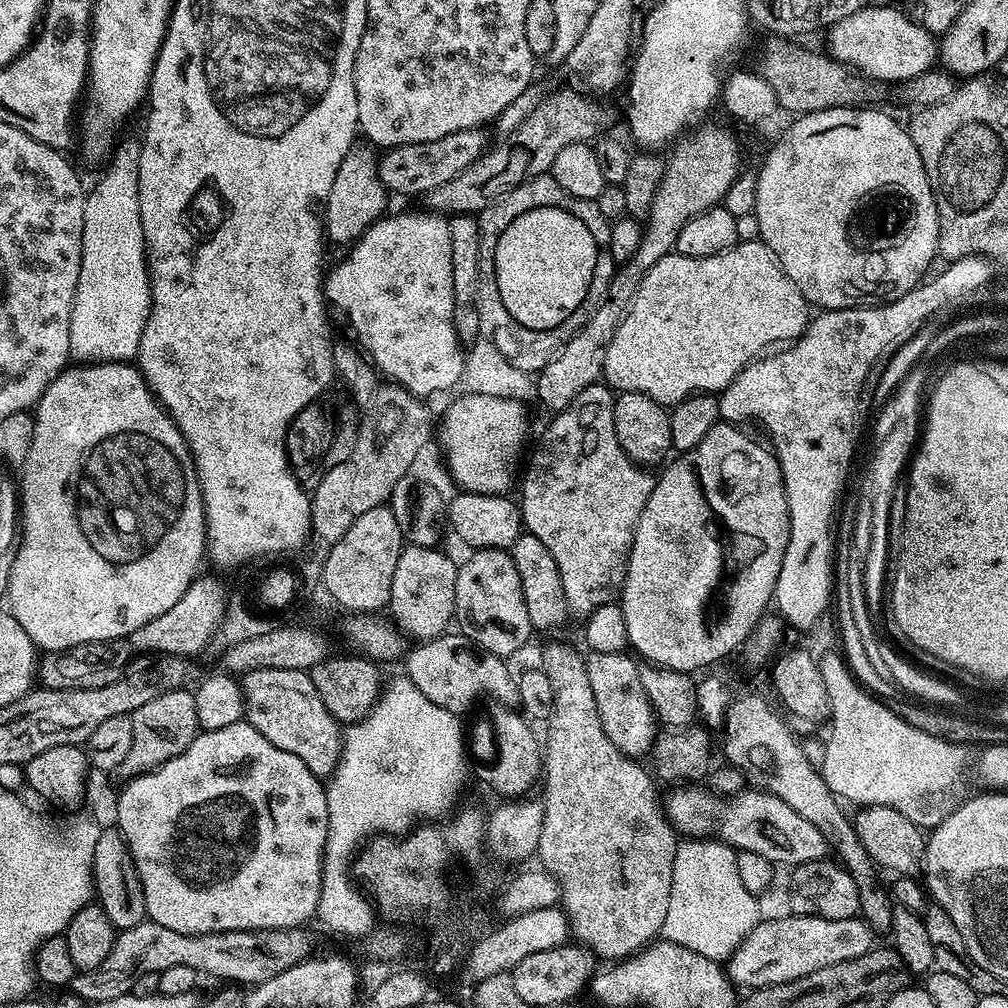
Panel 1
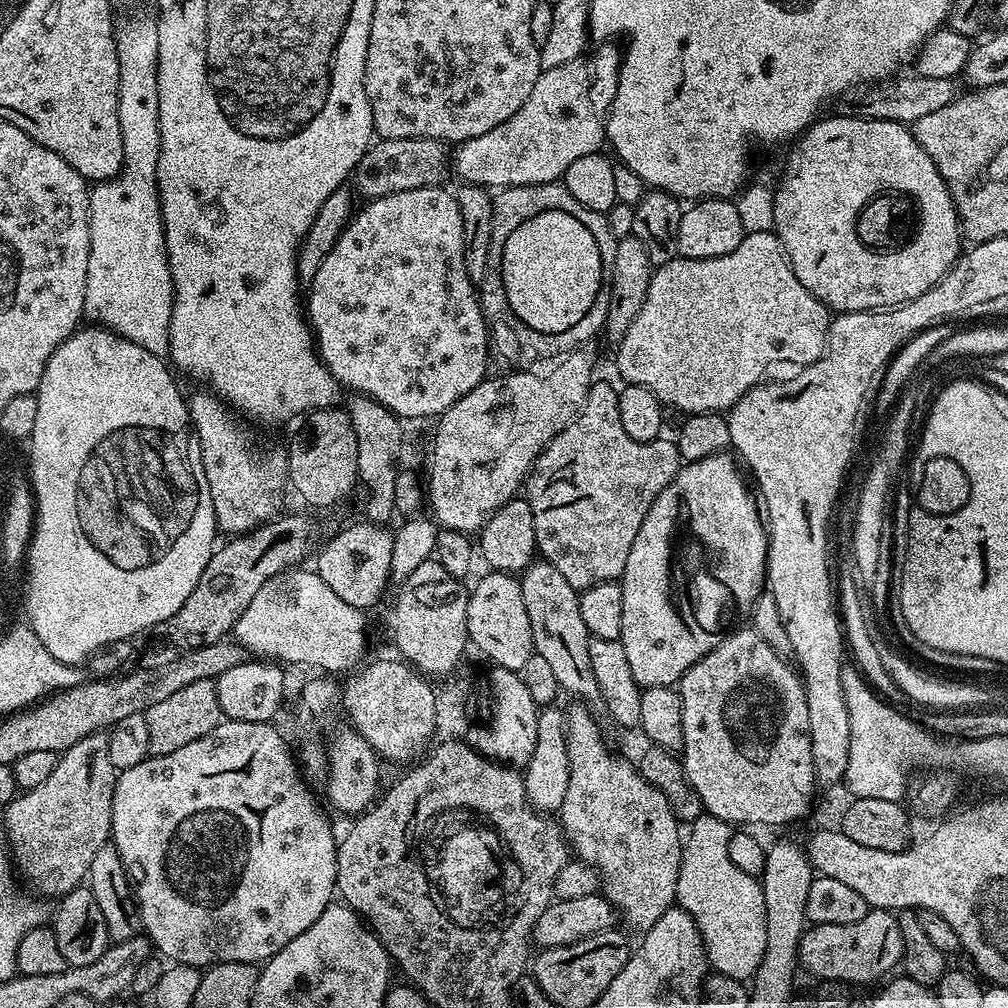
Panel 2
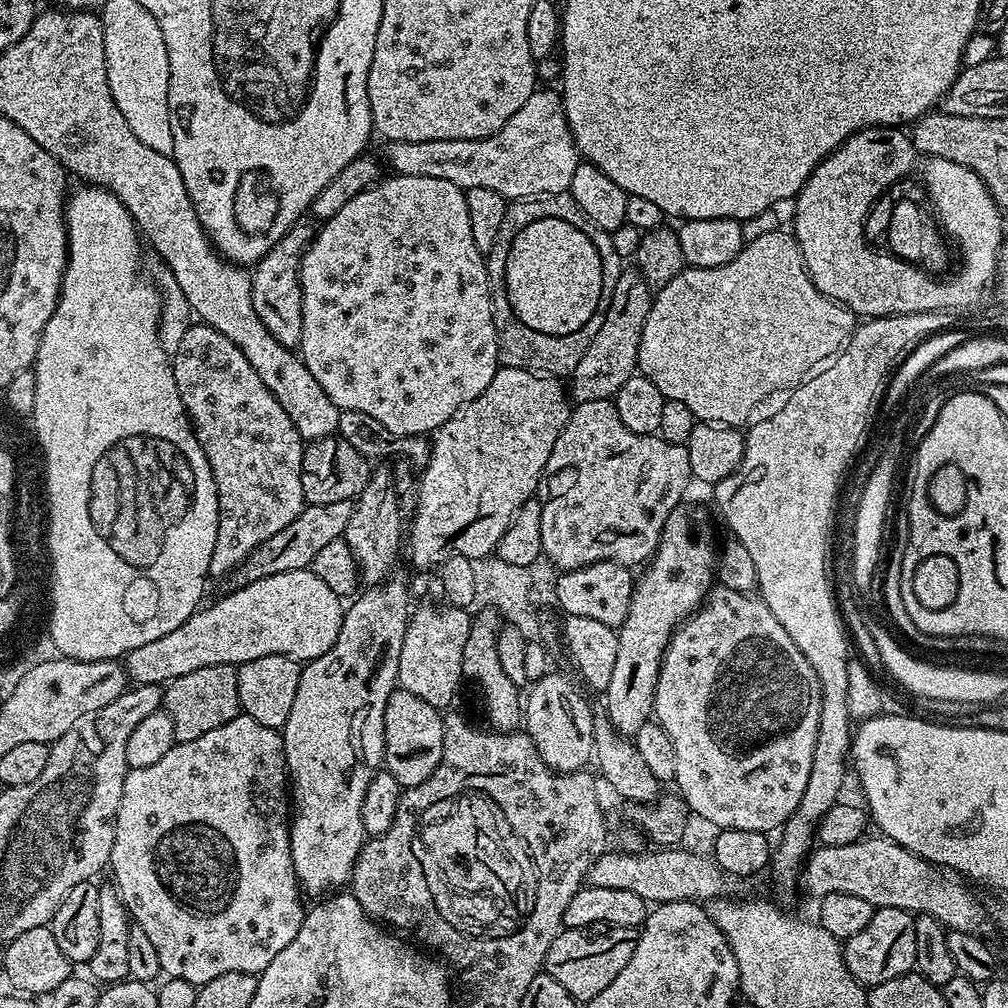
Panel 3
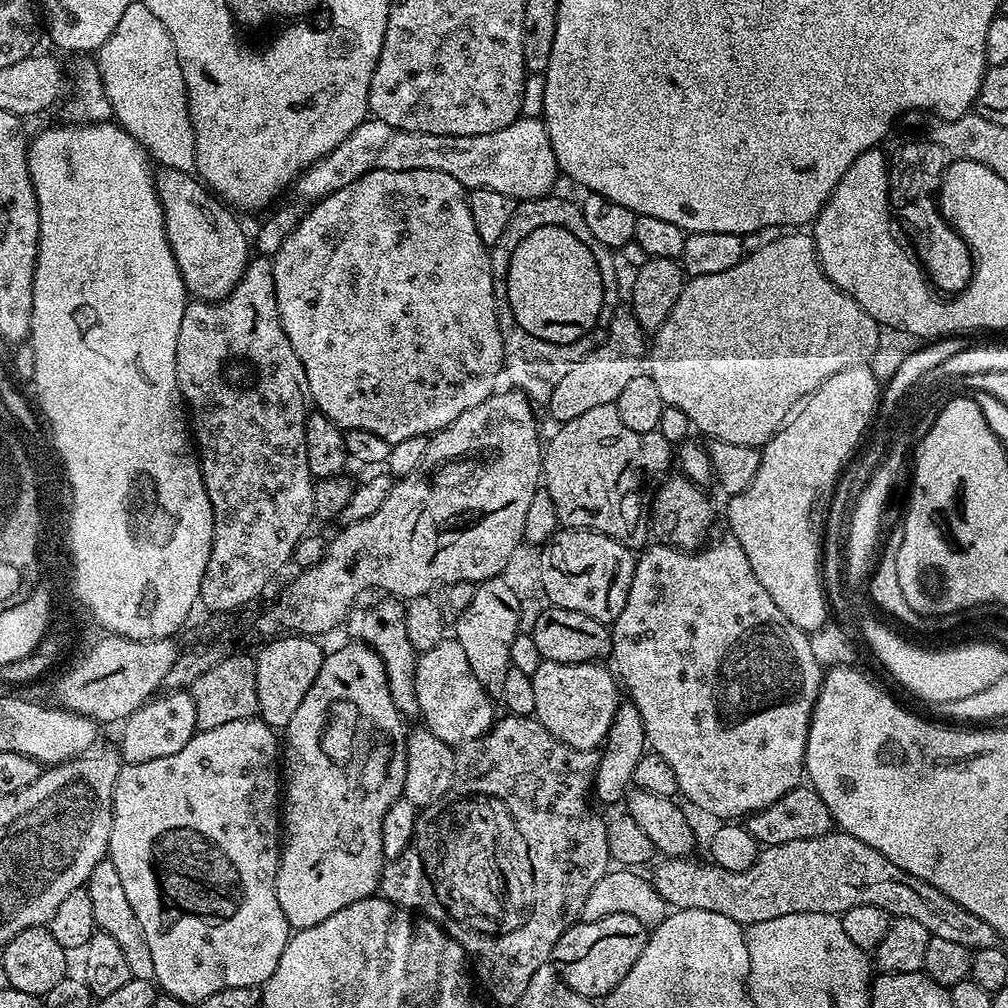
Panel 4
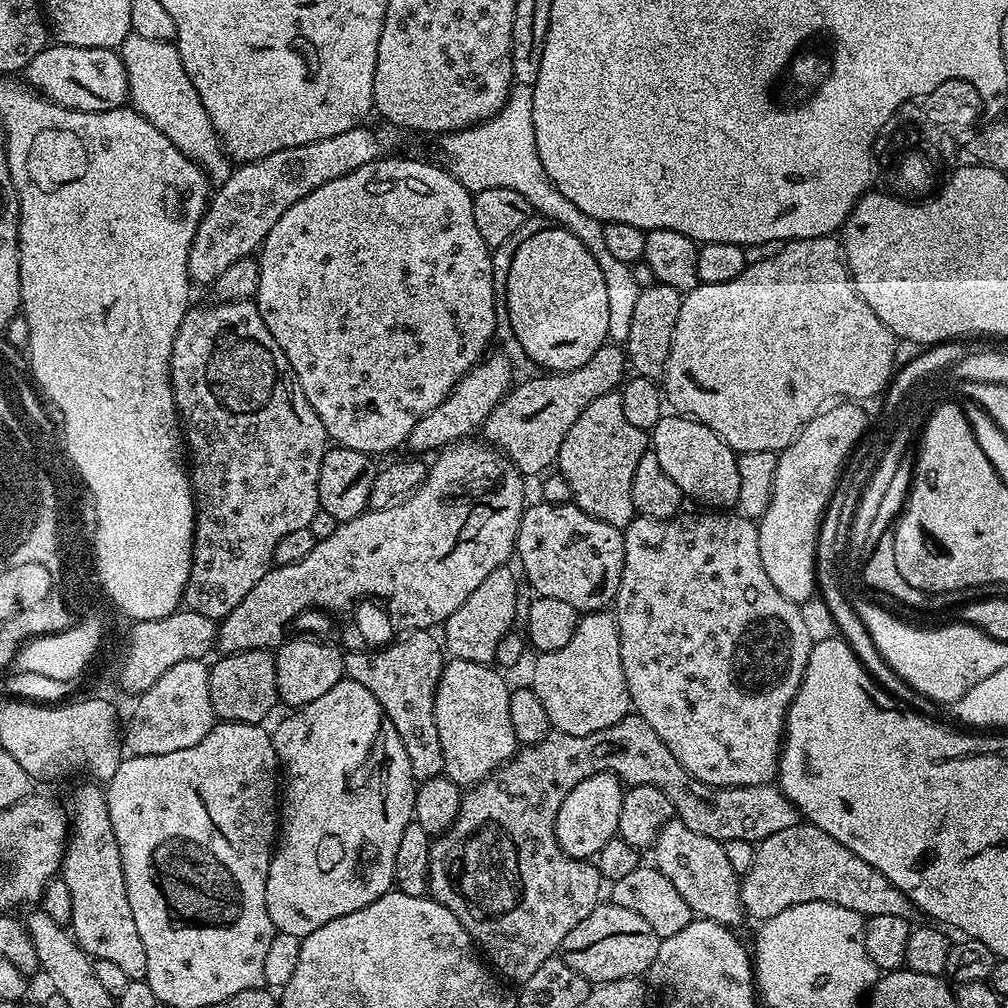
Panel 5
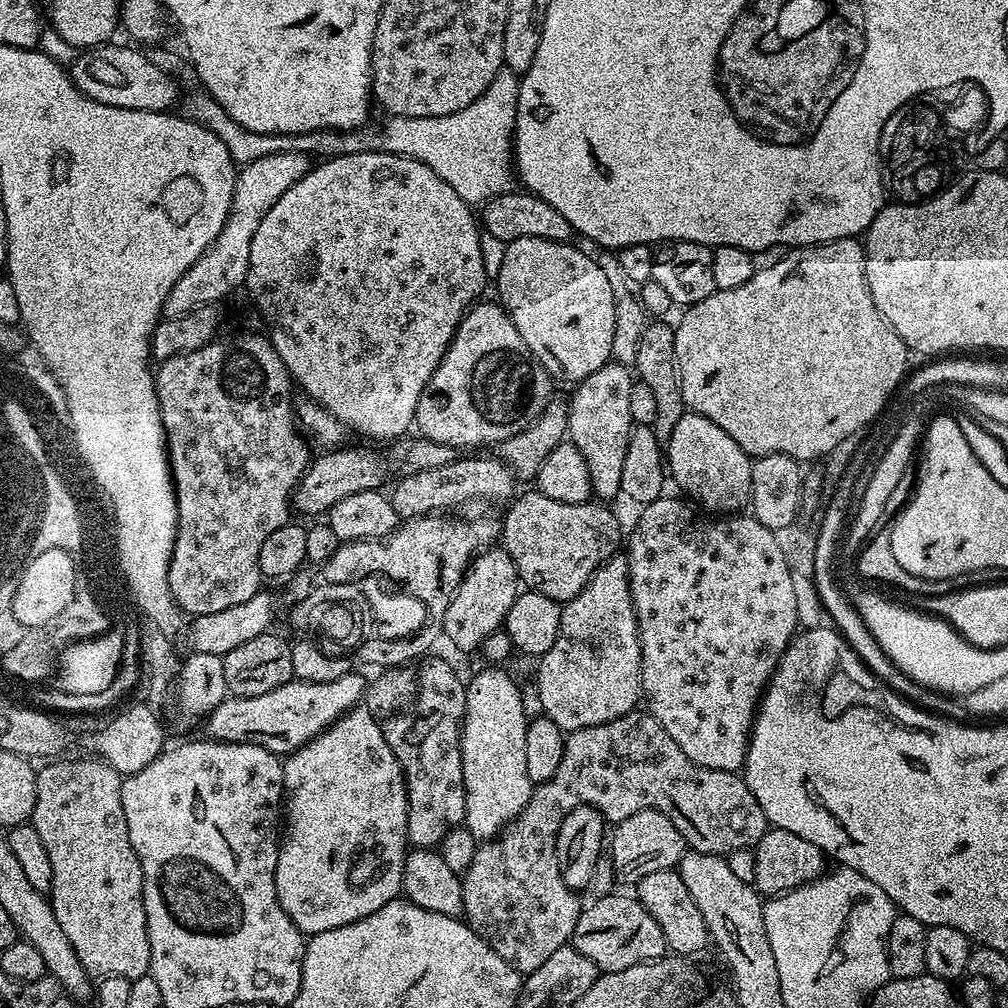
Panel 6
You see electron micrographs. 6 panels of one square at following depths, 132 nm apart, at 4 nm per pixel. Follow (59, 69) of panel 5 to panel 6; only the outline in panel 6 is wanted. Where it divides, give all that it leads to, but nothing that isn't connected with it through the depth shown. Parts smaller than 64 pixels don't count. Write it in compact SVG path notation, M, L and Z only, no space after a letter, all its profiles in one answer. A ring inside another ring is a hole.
M109 42L103 46L97 46L91 50L84 50L77 55L70 65L70 79L80 91L80 95L94 98L98 104L118 106L126 112L168 112L172 104L172 80L173 77L154 66L151 55L139 52L141 49L127 48L124 44Z

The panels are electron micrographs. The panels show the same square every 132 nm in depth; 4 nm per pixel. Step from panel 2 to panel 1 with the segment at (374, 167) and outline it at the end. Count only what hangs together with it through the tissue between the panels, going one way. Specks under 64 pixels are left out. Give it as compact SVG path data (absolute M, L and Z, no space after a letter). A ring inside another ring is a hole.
M483 127L458 130L454 134L446 134L446 138L438 138L434 142L418 142L417 144L403 144L397 148L389 148L379 157L380 177L389 193L400 196L423 197L434 186L442 182L450 182L466 166L470 166L486 151Z

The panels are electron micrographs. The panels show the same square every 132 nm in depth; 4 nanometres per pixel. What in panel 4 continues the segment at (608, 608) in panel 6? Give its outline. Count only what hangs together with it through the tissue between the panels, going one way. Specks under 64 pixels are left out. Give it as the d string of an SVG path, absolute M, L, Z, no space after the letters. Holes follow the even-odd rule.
M541 660L538 670L531 676L534 715L566 746L590 752L599 749L608 736L614 714L622 703L622 688L613 669L602 665L600 662L563 664Z

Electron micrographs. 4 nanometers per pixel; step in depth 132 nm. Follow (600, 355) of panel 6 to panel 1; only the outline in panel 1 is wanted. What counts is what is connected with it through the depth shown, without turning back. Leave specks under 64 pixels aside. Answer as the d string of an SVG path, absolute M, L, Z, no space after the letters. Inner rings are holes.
M539 208L514 218L514 222L502 230L498 250L494 250L494 266L498 294L502 294L502 302L509 314L530 330L546 330L573 319L585 307L584 299L598 270L598 245L590 230L586 230L584 223L574 218L574 214L561 208Z

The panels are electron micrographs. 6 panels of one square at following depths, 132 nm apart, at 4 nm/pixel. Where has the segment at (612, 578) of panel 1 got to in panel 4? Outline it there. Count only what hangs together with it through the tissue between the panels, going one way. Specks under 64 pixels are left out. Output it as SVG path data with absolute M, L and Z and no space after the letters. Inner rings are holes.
M615 404L594 406L578 418L565 420L552 437L547 437L542 448L542 486L554 498L558 518L564 528L588 528L591 532L601 532L626 547L640 550L650 540L650 504L644 500L644 487L648 480L663 477L674 464L674 448L668 445L663 431L639 432L630 430L622 418L618 418Z

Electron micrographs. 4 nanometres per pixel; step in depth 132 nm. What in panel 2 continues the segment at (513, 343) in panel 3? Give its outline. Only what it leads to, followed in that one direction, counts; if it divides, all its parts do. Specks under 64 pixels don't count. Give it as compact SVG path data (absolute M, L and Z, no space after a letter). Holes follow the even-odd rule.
M546 182L545 184L531 184L530 186L514 186L513 188L499 189L492 197L492 237L490 238L490 250L486 250L486 270L483 278L478 281L478 295L480 308L484 311L484 319L489 320L492 314L510 311L510 302L506 298L504 289L504 277L502 276L502 250L506 238L522 226L532 216L543 212L558 210L562 214L570 214L570 218L578 218L590 234L594 234L594 242L598 242L598 254L602 258L602 266L605 273L611 274L614 270L614 254L618 254L618 232L612 229L609 217L598 210L590 210L566 190L563 182Z

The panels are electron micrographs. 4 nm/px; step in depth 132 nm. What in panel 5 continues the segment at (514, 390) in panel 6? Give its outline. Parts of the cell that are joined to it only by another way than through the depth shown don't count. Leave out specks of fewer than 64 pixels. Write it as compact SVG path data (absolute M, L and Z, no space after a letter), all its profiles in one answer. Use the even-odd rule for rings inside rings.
M503 354L485 355L479 364L475 364L462 379L456 383L451 394L438 406L434 406L434 410L430 410L430 414L426 414L418 422L418 426L414 426L414 430L410 430L406 441L407 447L412 447L416 454L424 454L420 452L439 453L448 447L449 444L456 443L457 440L463 440L471 437L475 430L483 429L486 418L494 406L498 406L498 402L508 395L513 387L512 372L514 373L514 365L507 356Z

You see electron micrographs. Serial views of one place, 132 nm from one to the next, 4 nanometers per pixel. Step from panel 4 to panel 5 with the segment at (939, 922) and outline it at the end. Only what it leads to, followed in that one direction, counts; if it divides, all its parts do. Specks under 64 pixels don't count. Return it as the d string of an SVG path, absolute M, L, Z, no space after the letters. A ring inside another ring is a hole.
M797 822L786 830L778 830L778 834L770 834L770 838L759 841L755 850L754 866L750 866L750 870L743 873L740 882L740 901L745 913L751 919L753 916L756 922L774 918L774 914L782 914L782 910L790 910L790 906L798 906L802 902L830 902L834 906L846 906L865 918L878 914L894 914L908 918L914 912L906 894L895 888L886 878L886 874L874 870L870 862L862 862L862 858L846 850L846 846L838 842L838 838L830 838L826 830L818 830L818 826L813 824Z

